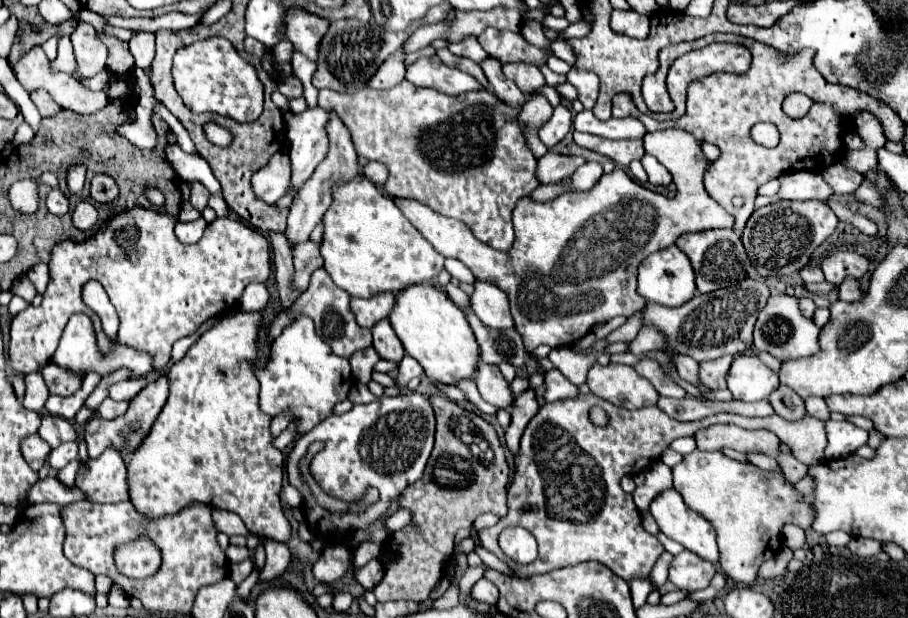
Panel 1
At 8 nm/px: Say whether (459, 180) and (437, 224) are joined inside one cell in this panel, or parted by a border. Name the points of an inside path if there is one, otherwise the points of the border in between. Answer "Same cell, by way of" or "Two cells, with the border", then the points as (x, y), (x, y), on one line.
Two cells, with the border (407, 198), (423, 202), (432, 210), (438, 212), (438, 214), (465, 222), (465, 225), (468, 225), (476, 236)

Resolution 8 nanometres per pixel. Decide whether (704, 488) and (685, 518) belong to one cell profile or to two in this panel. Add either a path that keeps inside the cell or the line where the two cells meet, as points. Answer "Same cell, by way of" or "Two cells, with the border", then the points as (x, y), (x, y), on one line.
Two cells, with the border (673, 489), (676, 489), (680, 496), (684, 498), (688, 508), (701, 514), (713, 526), (720, 551), (720, 565), (718, 567)

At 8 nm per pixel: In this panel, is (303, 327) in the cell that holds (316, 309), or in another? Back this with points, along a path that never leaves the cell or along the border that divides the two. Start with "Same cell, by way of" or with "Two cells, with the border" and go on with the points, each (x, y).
Two cells, with the border (278, 338), (296, 318), (308, 317), (314, 321), (316, 332), (326, 344)

